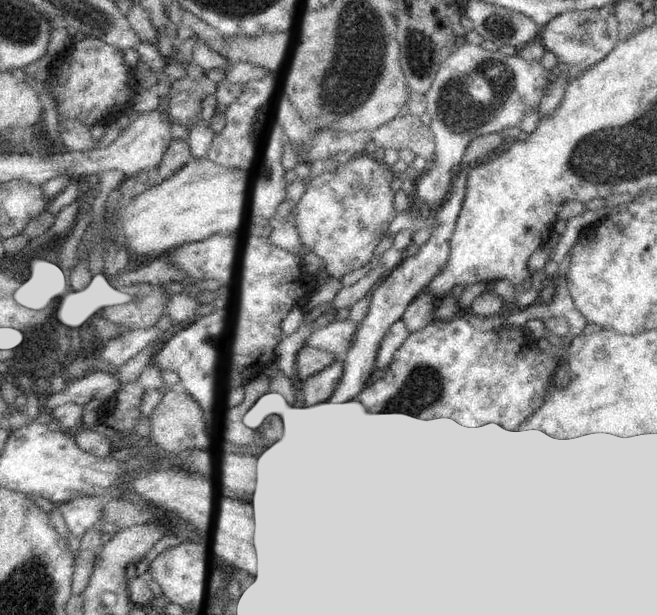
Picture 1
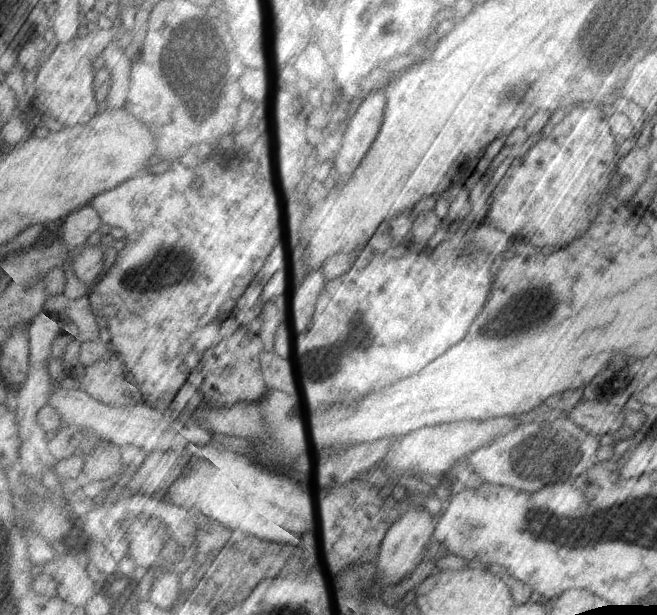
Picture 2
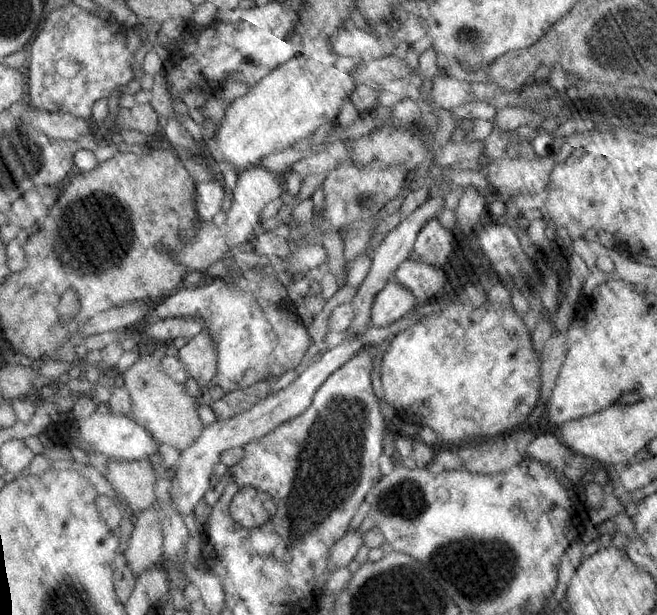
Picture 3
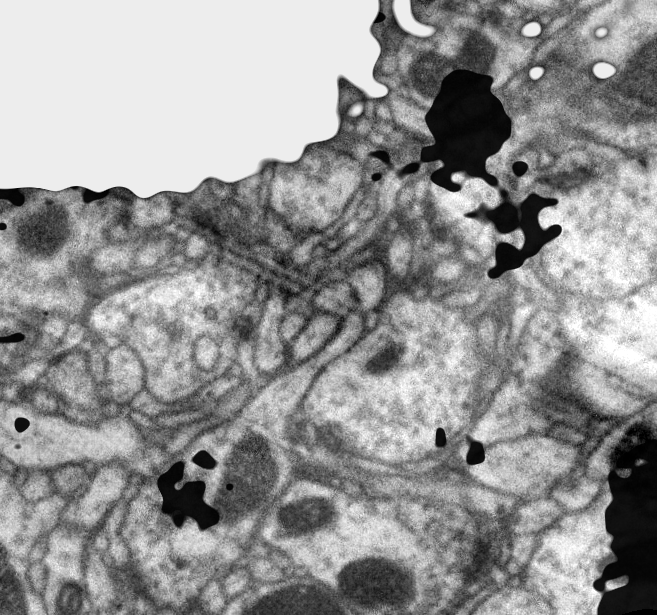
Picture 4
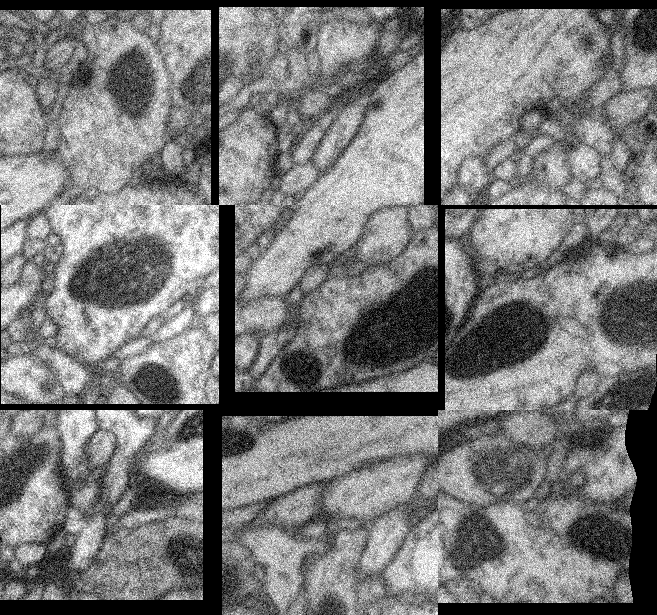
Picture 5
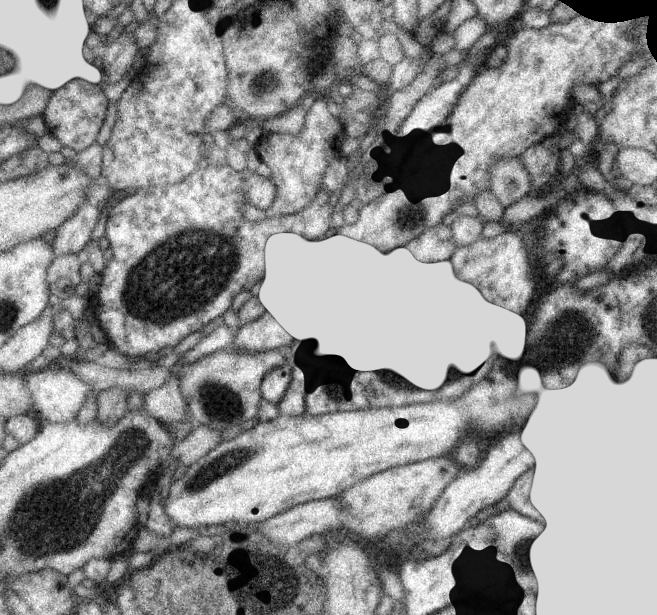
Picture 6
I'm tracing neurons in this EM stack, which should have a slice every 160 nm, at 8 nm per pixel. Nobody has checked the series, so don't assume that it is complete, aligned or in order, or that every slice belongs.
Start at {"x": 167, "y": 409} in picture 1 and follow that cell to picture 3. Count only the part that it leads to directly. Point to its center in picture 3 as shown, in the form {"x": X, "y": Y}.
{"x": 200, "y": 355}

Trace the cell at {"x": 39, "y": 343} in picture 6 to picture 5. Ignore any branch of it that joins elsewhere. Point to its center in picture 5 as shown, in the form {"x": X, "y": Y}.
{"x": 11, "y": 302}

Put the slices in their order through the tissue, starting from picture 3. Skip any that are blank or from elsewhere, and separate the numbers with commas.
3, 4, 1, 2, 5, 6

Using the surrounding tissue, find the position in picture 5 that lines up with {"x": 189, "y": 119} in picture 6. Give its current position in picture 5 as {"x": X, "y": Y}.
{"x": 120, "y": 126}

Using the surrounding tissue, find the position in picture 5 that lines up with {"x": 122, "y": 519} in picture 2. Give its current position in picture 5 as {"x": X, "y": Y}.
{"x": 41, "y": 503}

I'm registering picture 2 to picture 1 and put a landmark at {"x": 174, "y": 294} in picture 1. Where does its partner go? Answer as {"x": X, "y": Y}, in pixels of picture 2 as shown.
{"x": 100, "y": 236}

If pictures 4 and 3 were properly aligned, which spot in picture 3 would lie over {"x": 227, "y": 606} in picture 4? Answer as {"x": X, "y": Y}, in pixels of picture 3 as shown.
{"x": 313, "y": 594}

